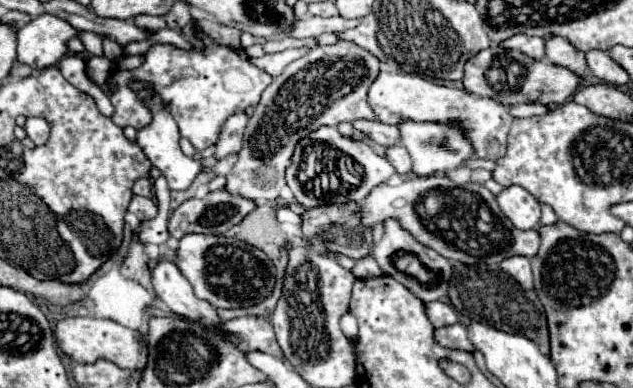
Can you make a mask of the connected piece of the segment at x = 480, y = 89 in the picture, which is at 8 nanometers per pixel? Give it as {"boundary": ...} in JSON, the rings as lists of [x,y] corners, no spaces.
{"boundary":[[[487,48],[477,52],[473,58],[469,58],[469,62],[465,64],[465,76],[463,76],[463,86],[467,92],[475,96],[489,96],[489,98],[497,96],[497,92],[491,88],[491,84],[485,78],[485,72],[489,70],[493,56],[495,56],[495,50]]]}

